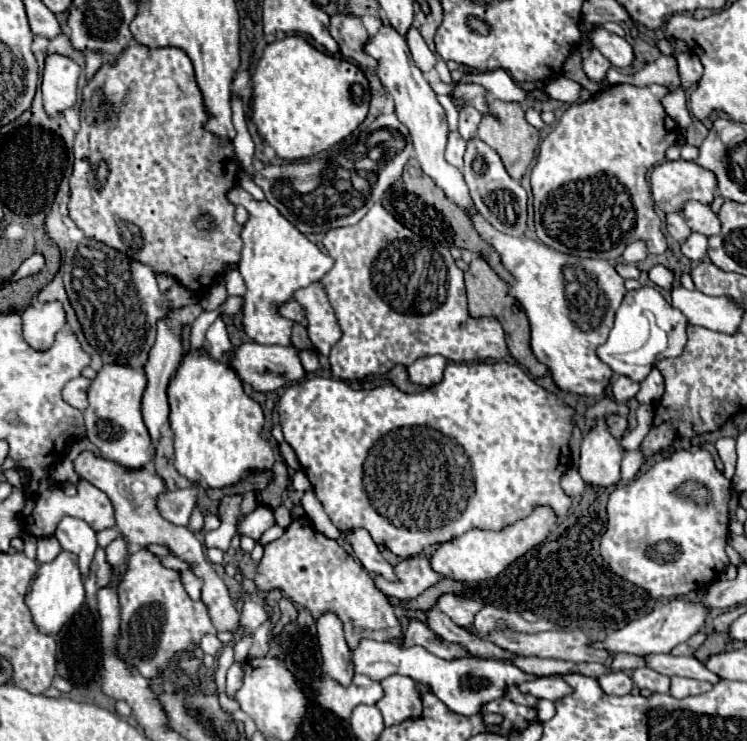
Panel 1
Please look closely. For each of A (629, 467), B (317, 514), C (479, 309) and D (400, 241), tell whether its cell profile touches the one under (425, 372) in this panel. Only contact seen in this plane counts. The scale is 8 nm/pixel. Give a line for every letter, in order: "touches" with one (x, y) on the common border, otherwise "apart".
A: apart
B: apart
C: apart
D: touches (428, 356)

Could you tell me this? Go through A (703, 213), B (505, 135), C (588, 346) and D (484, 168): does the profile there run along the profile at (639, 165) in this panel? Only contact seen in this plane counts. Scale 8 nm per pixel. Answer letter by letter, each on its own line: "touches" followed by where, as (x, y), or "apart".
A: apart
B: touches (535, 155)
C: touches (571, 254)
D: touches (529, 195)

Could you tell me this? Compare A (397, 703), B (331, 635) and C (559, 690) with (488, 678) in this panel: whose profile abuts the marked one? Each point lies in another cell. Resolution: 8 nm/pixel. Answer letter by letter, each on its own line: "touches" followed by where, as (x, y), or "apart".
A: touches (400, 674)
B: touches (351, 662)
C: touches (527, 680)

